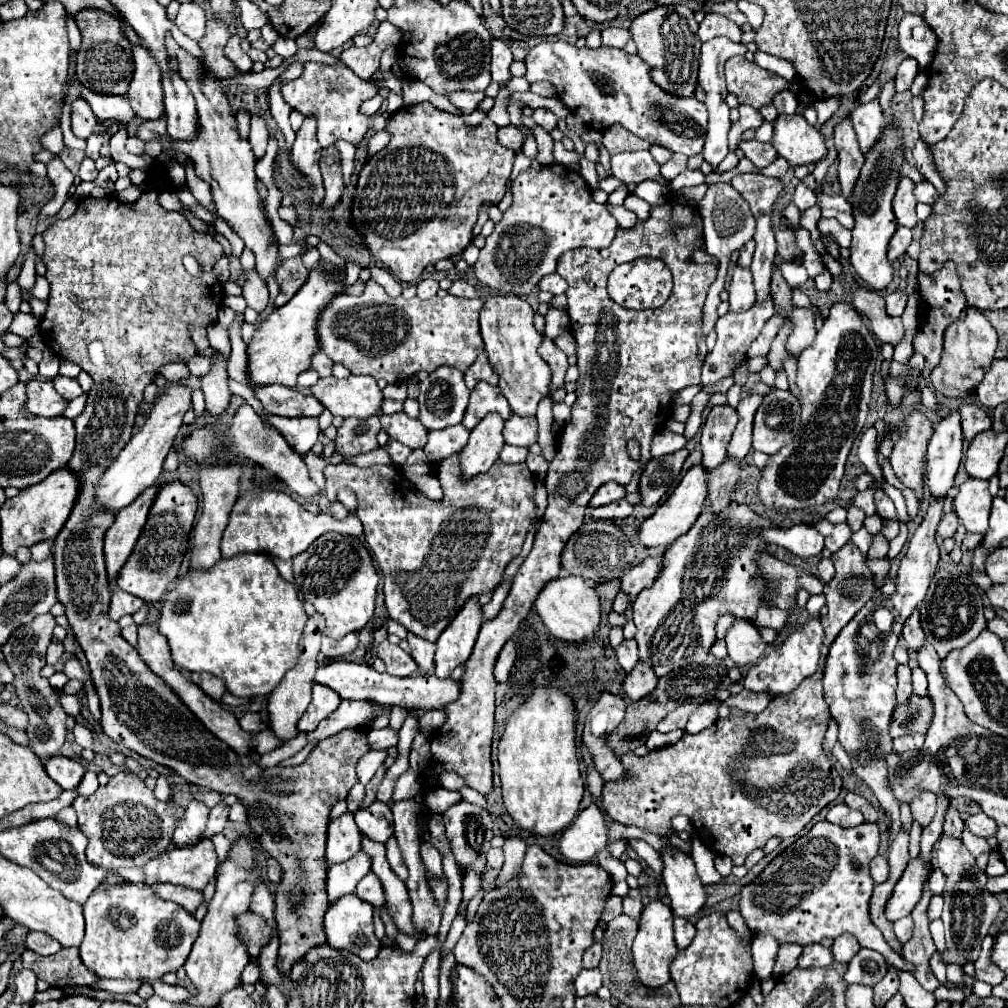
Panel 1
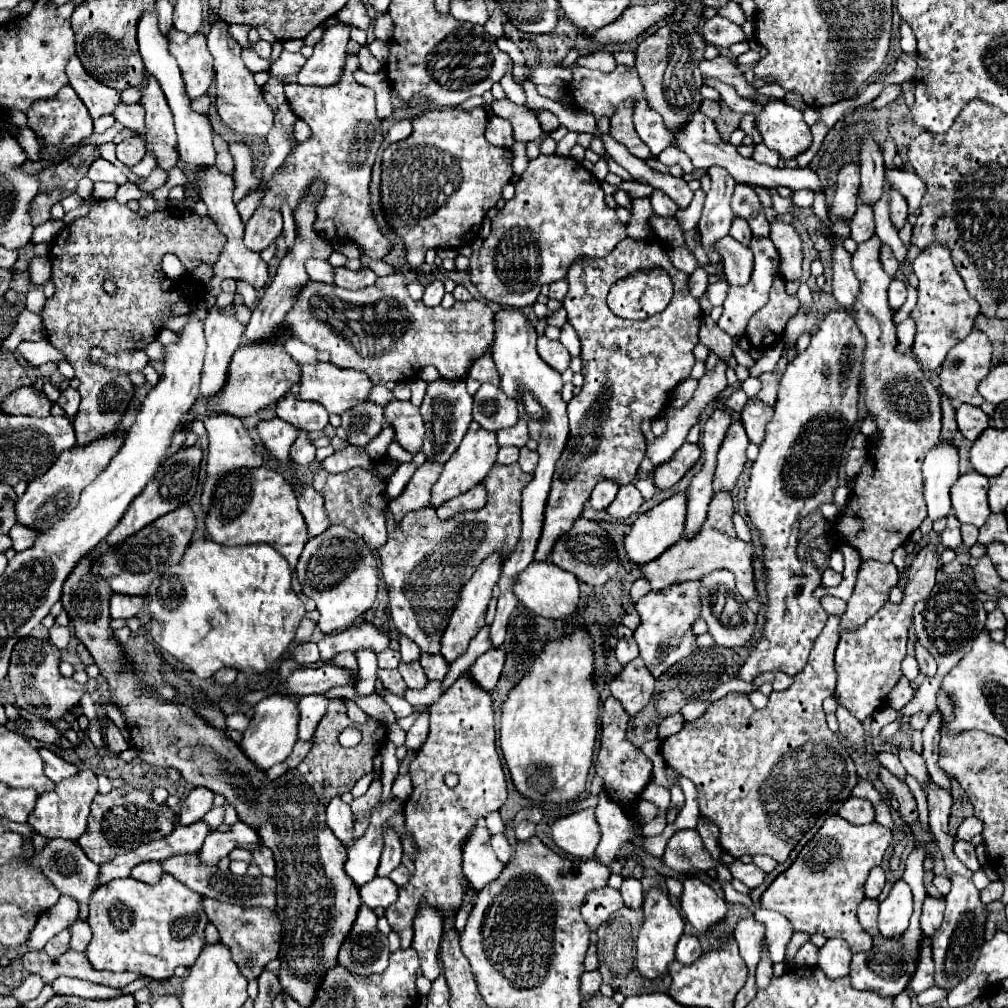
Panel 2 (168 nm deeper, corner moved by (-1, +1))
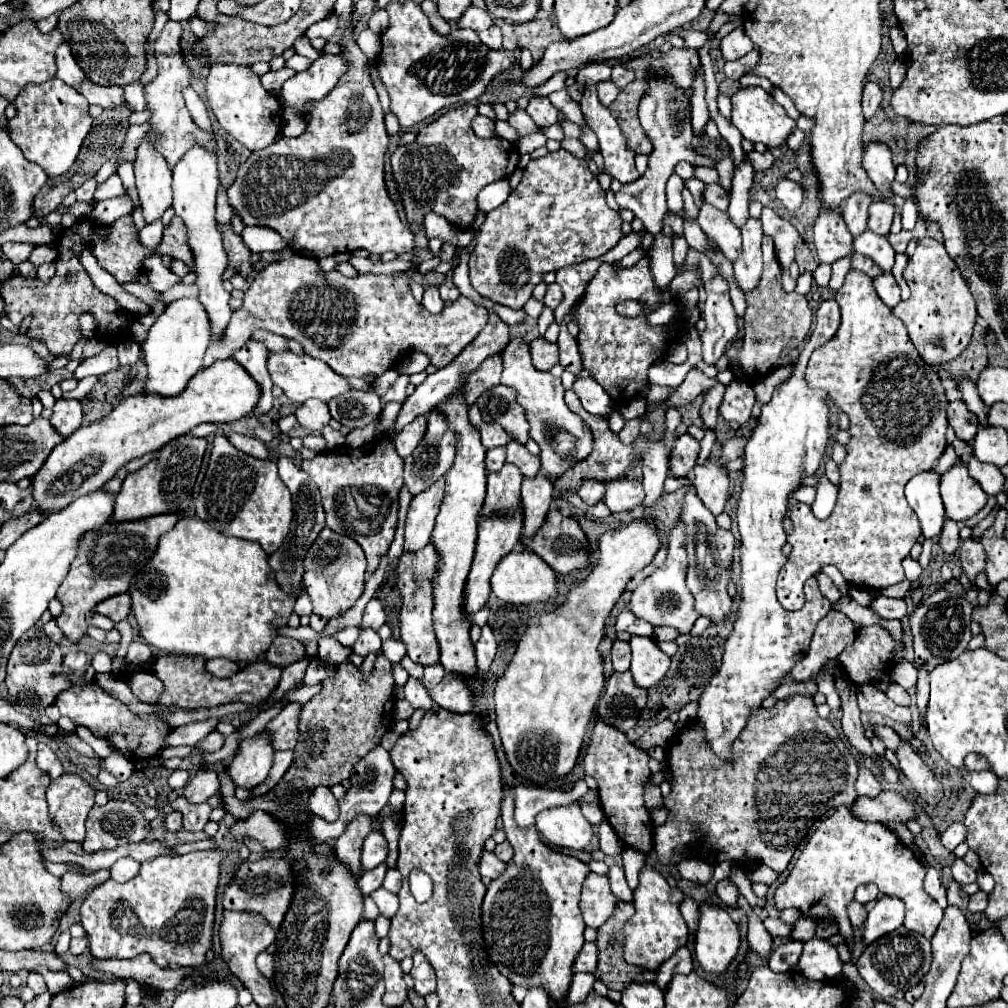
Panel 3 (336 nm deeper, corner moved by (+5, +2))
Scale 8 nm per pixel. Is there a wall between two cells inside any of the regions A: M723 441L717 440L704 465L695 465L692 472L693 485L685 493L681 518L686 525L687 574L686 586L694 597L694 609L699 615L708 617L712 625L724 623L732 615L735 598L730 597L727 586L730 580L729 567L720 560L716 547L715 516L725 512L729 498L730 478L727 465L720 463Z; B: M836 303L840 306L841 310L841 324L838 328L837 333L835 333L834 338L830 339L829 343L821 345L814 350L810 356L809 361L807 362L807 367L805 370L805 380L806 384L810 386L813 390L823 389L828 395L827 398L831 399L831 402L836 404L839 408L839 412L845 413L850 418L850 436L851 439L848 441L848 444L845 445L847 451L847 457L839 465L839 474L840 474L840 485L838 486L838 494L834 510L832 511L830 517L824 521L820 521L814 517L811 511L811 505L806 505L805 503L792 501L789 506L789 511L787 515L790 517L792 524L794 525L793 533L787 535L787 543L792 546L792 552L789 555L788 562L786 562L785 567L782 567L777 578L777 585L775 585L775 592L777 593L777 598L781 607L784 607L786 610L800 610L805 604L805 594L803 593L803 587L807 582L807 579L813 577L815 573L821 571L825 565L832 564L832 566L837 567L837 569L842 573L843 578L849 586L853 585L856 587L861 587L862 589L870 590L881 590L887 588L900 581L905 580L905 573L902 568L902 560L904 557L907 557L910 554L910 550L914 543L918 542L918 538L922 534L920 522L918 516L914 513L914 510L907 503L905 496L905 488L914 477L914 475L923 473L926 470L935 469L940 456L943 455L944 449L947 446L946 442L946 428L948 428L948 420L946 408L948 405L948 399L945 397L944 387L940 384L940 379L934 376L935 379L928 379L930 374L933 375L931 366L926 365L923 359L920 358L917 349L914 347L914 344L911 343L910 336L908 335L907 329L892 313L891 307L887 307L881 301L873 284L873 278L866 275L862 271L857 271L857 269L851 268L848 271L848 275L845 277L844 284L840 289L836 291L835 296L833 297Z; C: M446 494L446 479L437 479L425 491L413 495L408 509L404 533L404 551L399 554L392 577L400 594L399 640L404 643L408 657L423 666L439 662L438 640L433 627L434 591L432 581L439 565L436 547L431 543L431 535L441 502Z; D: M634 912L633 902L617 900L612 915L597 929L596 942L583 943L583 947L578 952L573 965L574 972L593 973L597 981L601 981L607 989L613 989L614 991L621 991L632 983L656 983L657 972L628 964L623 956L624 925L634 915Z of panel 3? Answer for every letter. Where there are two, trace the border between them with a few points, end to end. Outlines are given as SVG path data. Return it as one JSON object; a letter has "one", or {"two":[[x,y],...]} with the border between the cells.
{"A":{"two":[[692,485],[695,494],[714,516]]},"B":"one","C":{"two":[[430,542],[419,550],[404,551]]},"D":{"two":[[596,942],[597,962],[593,974]]}}

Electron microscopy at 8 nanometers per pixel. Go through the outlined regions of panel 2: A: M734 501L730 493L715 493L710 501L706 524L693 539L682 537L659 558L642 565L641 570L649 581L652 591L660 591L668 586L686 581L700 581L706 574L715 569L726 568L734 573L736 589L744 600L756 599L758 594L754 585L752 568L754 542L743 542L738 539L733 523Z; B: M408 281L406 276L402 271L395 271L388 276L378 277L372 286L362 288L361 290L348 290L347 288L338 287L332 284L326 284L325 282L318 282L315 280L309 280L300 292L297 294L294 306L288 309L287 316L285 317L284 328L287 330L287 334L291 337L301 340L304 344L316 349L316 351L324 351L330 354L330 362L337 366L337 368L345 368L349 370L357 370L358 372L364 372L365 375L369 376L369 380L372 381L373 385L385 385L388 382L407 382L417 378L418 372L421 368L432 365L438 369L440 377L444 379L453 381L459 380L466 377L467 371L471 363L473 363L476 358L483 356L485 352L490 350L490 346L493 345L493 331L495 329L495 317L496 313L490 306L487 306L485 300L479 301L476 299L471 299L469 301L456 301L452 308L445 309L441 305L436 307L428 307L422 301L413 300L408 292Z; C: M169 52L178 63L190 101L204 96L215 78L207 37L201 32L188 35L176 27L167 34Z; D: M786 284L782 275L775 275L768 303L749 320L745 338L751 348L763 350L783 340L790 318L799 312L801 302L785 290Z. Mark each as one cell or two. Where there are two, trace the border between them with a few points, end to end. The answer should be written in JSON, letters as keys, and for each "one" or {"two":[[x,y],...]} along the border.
{"A":{"two":[[706,524],[731,537],[737,537]]},"B":"one","C":"one","D":"one"}

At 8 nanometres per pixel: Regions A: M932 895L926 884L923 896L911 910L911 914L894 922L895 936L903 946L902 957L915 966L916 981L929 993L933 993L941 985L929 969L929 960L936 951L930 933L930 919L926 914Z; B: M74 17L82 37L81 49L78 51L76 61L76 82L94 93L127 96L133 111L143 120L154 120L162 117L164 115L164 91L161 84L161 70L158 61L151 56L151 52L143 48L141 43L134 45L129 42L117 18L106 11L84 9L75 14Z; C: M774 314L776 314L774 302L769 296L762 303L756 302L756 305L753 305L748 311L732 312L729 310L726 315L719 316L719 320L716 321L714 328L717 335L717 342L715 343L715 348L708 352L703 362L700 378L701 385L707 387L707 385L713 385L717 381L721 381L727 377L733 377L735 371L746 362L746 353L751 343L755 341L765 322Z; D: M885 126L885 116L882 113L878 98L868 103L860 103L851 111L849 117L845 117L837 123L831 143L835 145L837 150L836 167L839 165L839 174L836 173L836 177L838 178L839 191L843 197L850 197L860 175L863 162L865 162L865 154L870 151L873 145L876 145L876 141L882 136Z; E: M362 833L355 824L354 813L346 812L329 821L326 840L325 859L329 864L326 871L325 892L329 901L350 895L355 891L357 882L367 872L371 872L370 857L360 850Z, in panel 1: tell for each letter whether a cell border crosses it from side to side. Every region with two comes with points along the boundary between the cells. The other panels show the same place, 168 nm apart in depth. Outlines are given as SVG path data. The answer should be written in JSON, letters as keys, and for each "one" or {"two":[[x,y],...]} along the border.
{"A":{"two":[[911,914],[913,927],[910,936],[902,944]]},"B":{"two":[[132,44],[133,69],[126,95]]},"C":"one","D":{"two":[[849,116],[859,148],[864,154]]},"E":{"two":[[359,850],[349,859],[329,865]]}}

